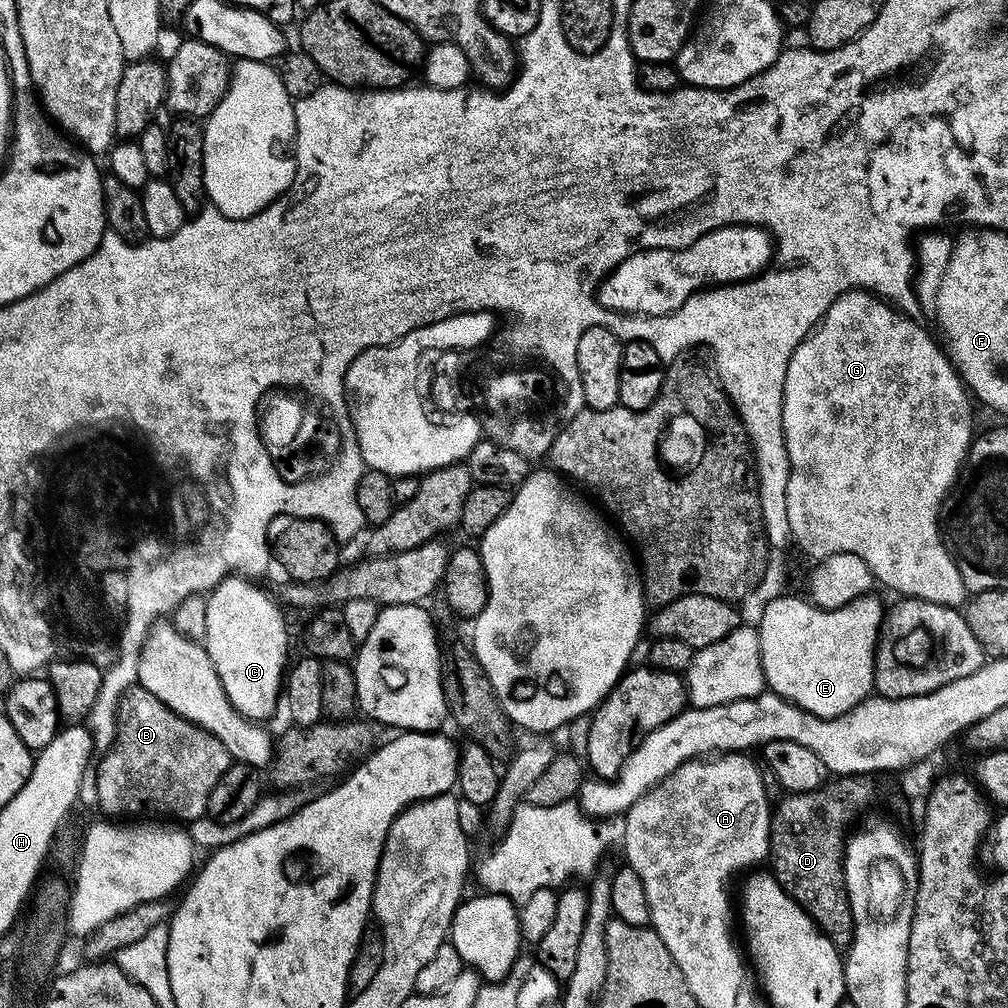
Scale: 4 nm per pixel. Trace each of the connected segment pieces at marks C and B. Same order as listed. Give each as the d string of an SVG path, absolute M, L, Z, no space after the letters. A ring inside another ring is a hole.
M240 574L227 576L212 589L204 608L202 643L226 690L226 698L249 720L264 722L282 696L282 681L289 663L288 628L280 613L281 605L255 588L251 579L243 578L248 579Z
M139 686L129 688L118 701L116 709L116 739L111 749L99 757L100 765L96 768L96 800L100 803L100 808L105 812L108 818L124 818L129 812L129 817L140 818L143 812L153 812L156 818L171 818L173 821L184 820L183 822L191 822L197 820L199 816L205 815L208 810L208 799L210 798L210 790L214 790L214 785L218 783L218 778L222 778L222 774L226 774L226 770L234 763L232 755L226 750L226 746L222 746L222 742L218 742L218 738L214 738L210 733L202 728L191 724L189 720L183 720L178 713L170 710L162 702L158 702L158 698L154 698L154 694L150 694L146 689Z

